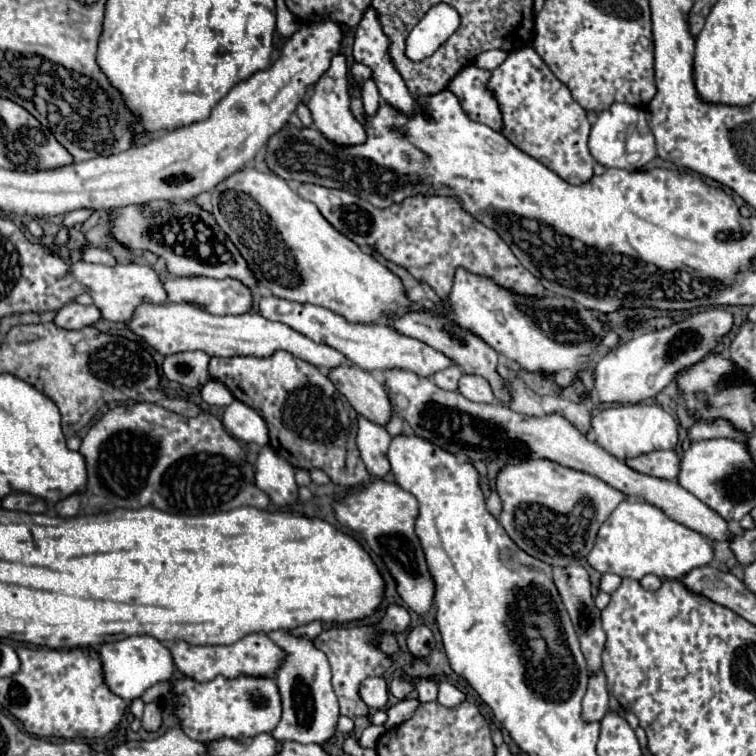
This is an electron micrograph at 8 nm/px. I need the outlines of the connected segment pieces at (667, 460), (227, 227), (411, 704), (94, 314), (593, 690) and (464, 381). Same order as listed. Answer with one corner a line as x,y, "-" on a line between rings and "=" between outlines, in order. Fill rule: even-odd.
675,450
649,452
637,458
627,458
625,464
641,474
649,474
665,480
675,480
679,474
679,454
=
241,168
223,182
219,182
209,194
213,216
219,228
239,248
263,290
271,290
275,296
285,300
317,304
345,316
351,322
367,324
387,320
393,314
401,314
413,308
413,304
405,296
401,280
391,274
383,264
379,264
369,252
363,252
355,242
347,240
341,232
331,228
331,224
327,224
317,206
293,192
283,178
261,172
257,168
=
405,698
405,700
397,702
395,706
391,706
391,708
387,710
389,720
385,722
385,728
393,728
395,724
401,724
403,720
407,720
407,716
411,716
411,712
413,712
417,706
419,706
419,700
409,700
409,698
=
69,302
55,314
53,322
65,330
79,330
95,324
99,318
101,312
95,306
81,306
77,302
=
603,670
589,676
589,686
583,698
583,718
587,722
599,722
609,710
609,694
=
463,374
459,380
459,392
473,402
495,402
491,384
483,376

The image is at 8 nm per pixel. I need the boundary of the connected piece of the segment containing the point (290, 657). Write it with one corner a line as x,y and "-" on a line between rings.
285,630
267,634
283,652
285,658
275,672
275,682
281,692
283,716
271,732
275,740
295,740
299,744
323,744
335,734
339,704
331,686
331,668
327,656
315,646
309,636
293,636

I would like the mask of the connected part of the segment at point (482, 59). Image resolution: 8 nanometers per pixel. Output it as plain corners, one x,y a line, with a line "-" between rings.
491,50
491,52
481,52
475,60
475,64
479,68
487,68
487,70
493,70
497,68
499,64
503,64
503,60
507,58
507,52
505,50

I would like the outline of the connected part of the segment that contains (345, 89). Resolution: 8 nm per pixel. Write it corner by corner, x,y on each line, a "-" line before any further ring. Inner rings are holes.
335,56
329,70
319,78
315,84
313,96
305,102
307,108
311,110
313,118
313,128
323,132
329,140
335,140
335,144
361,144
365,140
363,126
355,120
349,108
349,84
347,84
347,64
345,56

